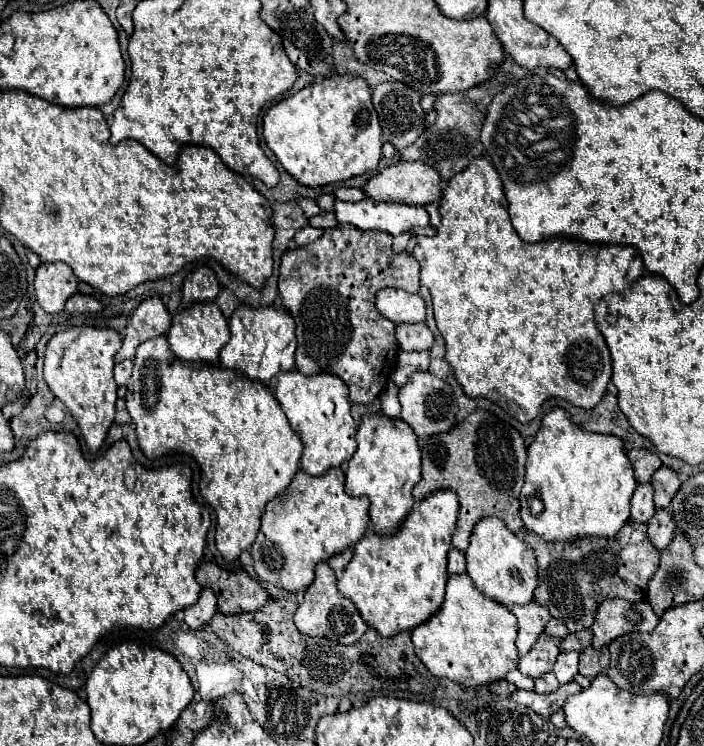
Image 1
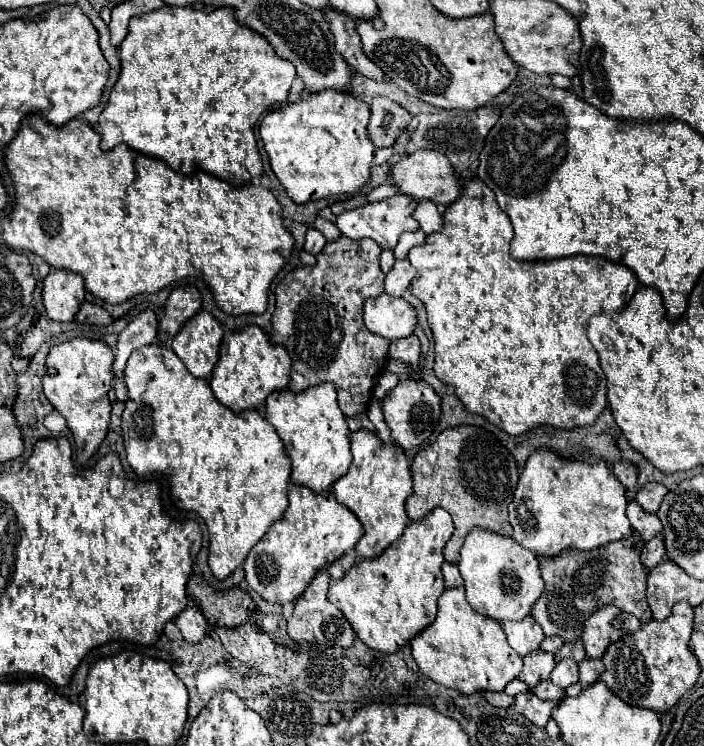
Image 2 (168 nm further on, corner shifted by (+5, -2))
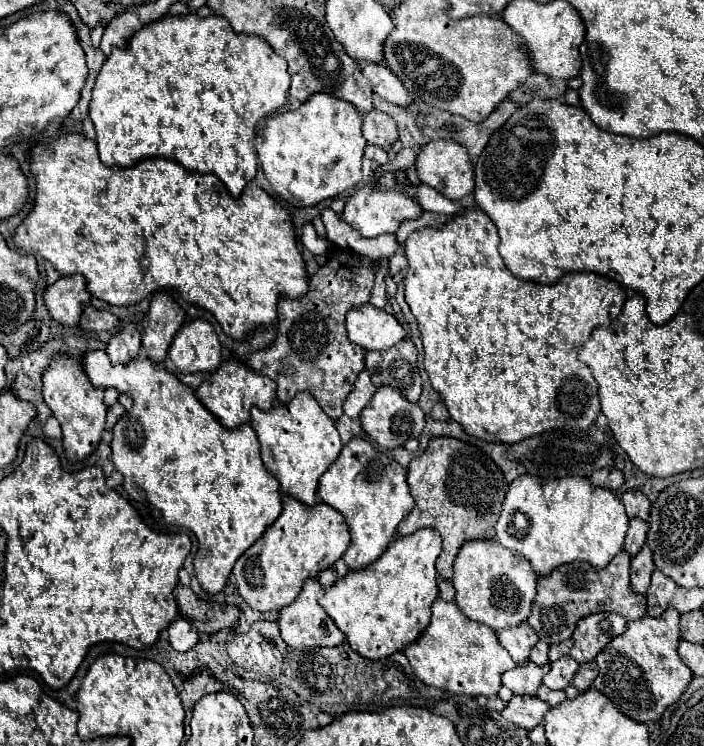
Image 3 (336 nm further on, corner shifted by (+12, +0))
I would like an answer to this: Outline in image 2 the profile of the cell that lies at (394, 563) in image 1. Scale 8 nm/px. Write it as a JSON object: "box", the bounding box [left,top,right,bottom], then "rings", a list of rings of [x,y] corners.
{"box":[329,507,453,653],"rings":[[[435,507],[427,513],[427,517],[419,521],[411,521],[399,541],[387,547],[381,555],[373,559],[359,559],[341,579],[331,581],[329,601],[337,605],[347,621],[351,623],[357,637],[375,651],[393,653],[399,651],[405,643],[409,643],[415,635],[419,635],[427,625],[433,623],[437,615],[437,599],[445,591],[445,581],[441,573],[443,565],[443,547],[453,535],[451,515],[443,507]]]}

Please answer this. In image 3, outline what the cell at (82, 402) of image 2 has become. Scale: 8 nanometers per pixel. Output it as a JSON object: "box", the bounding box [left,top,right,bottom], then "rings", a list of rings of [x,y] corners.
{"box":[44,355,106,463],"rings":[[[58,355],[52,365],[44,371],[44,401],[52,409],[54,417],[60,421],[64,435],[64,451],[70,463],[84,461],[101,441],[106,421],[106,405],[103,401],[104,389],[94,387],[80,369],[78,357]]]}

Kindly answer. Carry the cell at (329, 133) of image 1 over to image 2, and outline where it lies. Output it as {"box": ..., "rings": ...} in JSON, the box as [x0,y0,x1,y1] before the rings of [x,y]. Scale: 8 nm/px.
{"box":[259,89,375,203],"rings":[[[323,89],[317,93],[309,93],[291,105],[269,111],[259,125],[259,135],[265,143],[271,169],[281,181],[281,185],[287,189],[289,197],[295,203],[307,203],[337,193],[353,193],[369,181],[369,169],[371,169],[375,145],[369,139],[367,123],[369,123],[369,105],[363,99],[359,99],[353,93]]]}

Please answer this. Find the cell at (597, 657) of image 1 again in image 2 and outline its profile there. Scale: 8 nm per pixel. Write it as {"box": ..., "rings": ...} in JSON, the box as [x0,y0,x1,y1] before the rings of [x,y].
{"box":[579,659,603,687],"rings":[[[583,659],[583,661],[579,661],[579,683],[583,687],[595,683],[601,673],[603,673],[603,661],[601,659]]]}

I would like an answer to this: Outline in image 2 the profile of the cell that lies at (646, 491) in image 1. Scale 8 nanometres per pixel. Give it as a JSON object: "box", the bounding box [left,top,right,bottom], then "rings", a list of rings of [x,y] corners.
{"box":[627,501,661,541],"rings":[[[635,501],[629,503],[627,507],[627,517],[631,521],[631,527],[641,535],[643,541],[651,539],[655,533],[661,531],[661,521],[657,515],[649,513],[649,511],[643,511],[643,507]]]}

